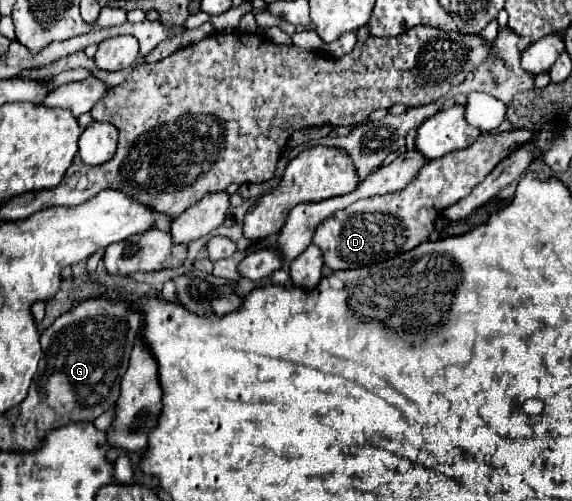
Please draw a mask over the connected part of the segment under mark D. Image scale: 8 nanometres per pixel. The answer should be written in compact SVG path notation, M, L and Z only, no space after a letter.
M508 130L496 134L482 132L472 146L430 160L422 168L420 176L404 190L358 200L326 218L322 224L318 224L314 234L314 244L324 252L324 264L330 270L372 266L420 246L428 240L442 210L468 196L470 190L478 186L500 160L510 156L528 140L532 140L532 132L528 130Z

